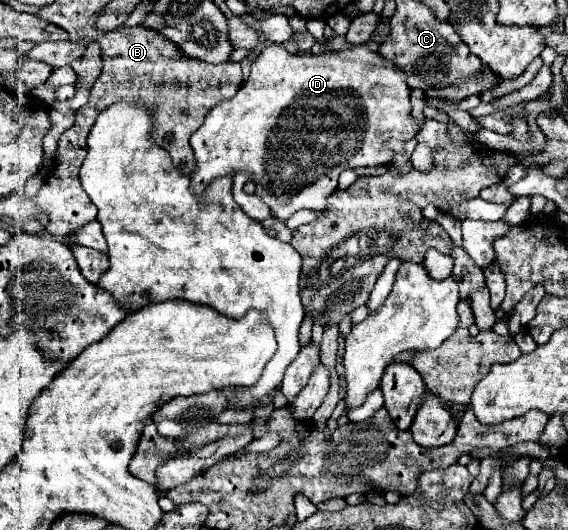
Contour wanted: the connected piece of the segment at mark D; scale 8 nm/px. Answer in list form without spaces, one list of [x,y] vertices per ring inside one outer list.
[[[268,46],[254,60],[250,76],[236,96],[214,106],[200,130],[192,134],[190,146],[194,150],[196,168],[192,172],[190,192],[204,198],[214,178],[250,172],[254,176],[256,196],[264,204],[270,204],[274,218],[288,220],[302,208],[322,212],[344,170],[364,166],[364,162],[372,162],[372,166],[386,164],[392,160],[386,142],[392,138],[408,142],[418,130],[420,126],[412,118],[406,76],[368,46],[322,52],[318,56],[290,54],[284,46]]]

